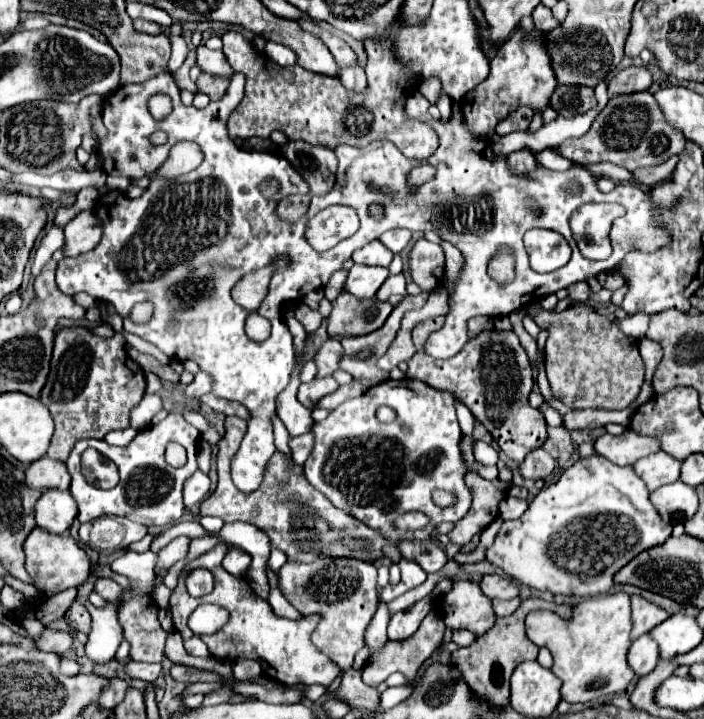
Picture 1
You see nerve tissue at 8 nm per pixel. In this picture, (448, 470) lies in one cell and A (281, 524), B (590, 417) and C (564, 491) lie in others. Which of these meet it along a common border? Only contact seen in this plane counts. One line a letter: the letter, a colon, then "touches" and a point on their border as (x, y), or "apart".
A: touches (346, 511)
B: apart
C: apart

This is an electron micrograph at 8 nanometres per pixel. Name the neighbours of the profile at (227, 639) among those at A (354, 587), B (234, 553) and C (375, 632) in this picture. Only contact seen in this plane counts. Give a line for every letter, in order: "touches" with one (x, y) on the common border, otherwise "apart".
A: touches (319, 649)
B: touches (226, 569)
C: apart

